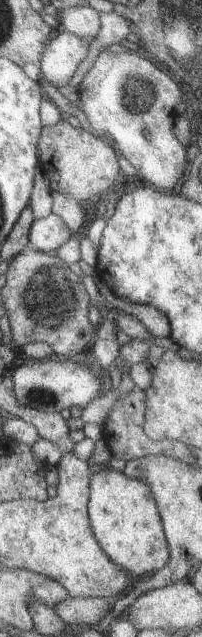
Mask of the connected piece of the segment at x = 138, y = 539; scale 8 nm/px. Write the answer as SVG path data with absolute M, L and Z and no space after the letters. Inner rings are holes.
M93 469L88 516L91 531L107 557L138 580L162 570L170 560L170 547L162 519L149 486L117 470Z

